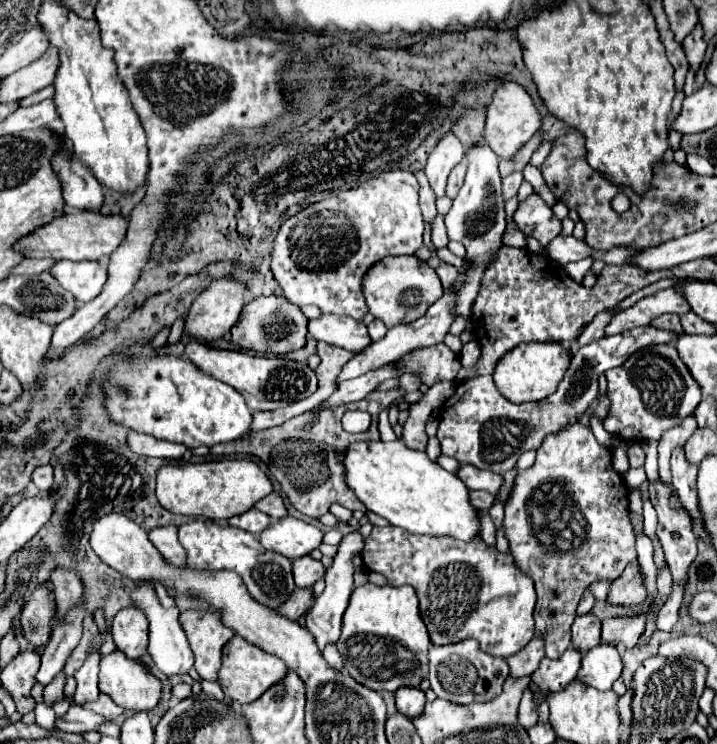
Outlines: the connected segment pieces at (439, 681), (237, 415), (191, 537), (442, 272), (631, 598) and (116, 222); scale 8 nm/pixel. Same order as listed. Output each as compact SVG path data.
M466 639L464 643L454 643L444 647L430 647L428 681L440 699L448 699L460 705L468 705L474 701L484 703L500 695L506 677L508 677L506 661L492 659L492 655L484 655L484 651L480 651L474 639Z
M148 357L144 361L142 359L122 361L114 369L112 379L104 385L104 391L106 391L106 409L114 423L124 423L126 427L134 431L148 433L158 439L176 441L190 449L200 447L200 445L212 447L218 443L234 441L250 433L252 429L252 413L246 407L244 397L234 387L204 375L198 367L194 367L190 361L184 361L184 359Z
M192 521L178 529L178 539L188 551L188 567L236 571L244 579L252 597L270 609L278 609L296 589L290 559L280 553L266 551L252 533L246 533L236 527L220 527L212 521Z
M432 255L432 257L428 259L428 265L438 273L440 281L442 281L442 285L444 285L444 291L450 291L450 289L454 287L456 279L458 279L458 269L452 267L452 265L448 265L448 263L444 263L444 261L438 259L436 255Z
M628 565L624 569L624 575L620 575L610 585L606 601L612 605L626 605L626 607L636 607L646 601L644 575L640 573L638 565Z
M70 211L64 213L60 219L48 223L48 227L40 227L32 235L26 235L16 243L16 251L24 253L26 257L52 257L52 259L102 259L112 255L120 243L126 239L128 221L124 215L104 215L104 213L90 213L90 211Z

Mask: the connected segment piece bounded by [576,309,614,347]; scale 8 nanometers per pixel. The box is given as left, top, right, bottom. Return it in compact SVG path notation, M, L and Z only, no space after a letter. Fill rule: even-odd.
M612 309L602 311L602 315L596 315L596 319L580 333L580 337L576 339L576 343L578 343L580 347L584 347L584 345L590 345L592 341L602 339L602 337L604 337L604 327L606 327L608 321L612 319L612 315L614 315Z

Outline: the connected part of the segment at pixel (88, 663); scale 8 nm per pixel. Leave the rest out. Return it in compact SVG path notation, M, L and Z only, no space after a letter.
M92 651L88 655L88 659L84 661L84 665L78 669L76 673L76 681L78 681L78 689L74 693L74 705L86 705L90 701L96 701L100 691L98 691L98 661L100 655L96 651Z

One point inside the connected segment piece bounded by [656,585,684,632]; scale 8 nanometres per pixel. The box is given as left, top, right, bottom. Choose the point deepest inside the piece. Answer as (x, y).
(667, 617)

